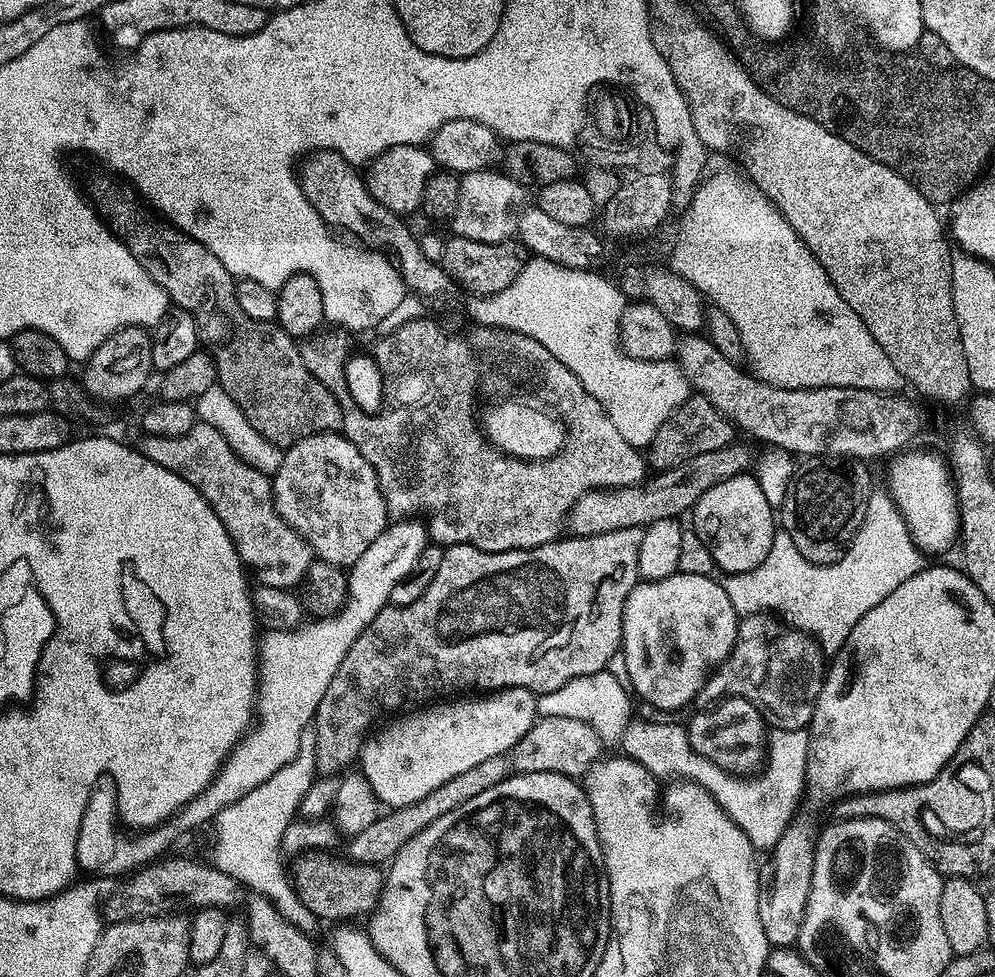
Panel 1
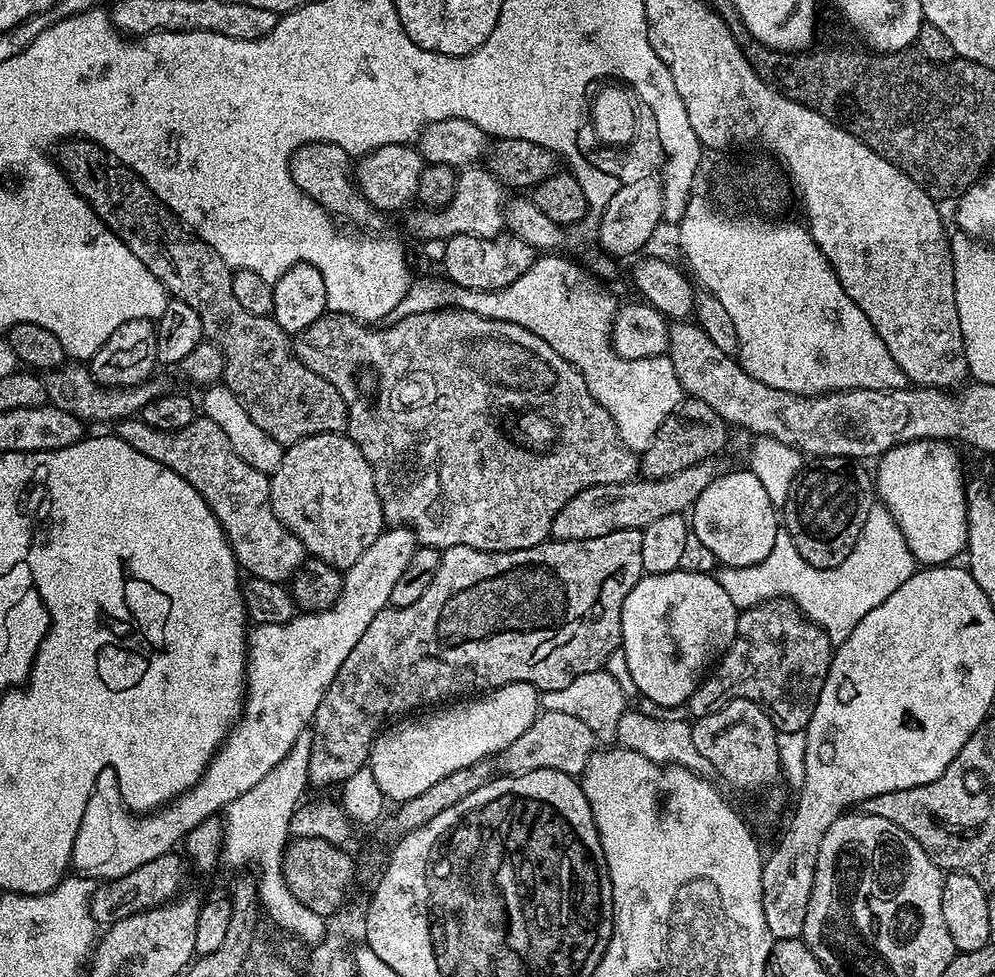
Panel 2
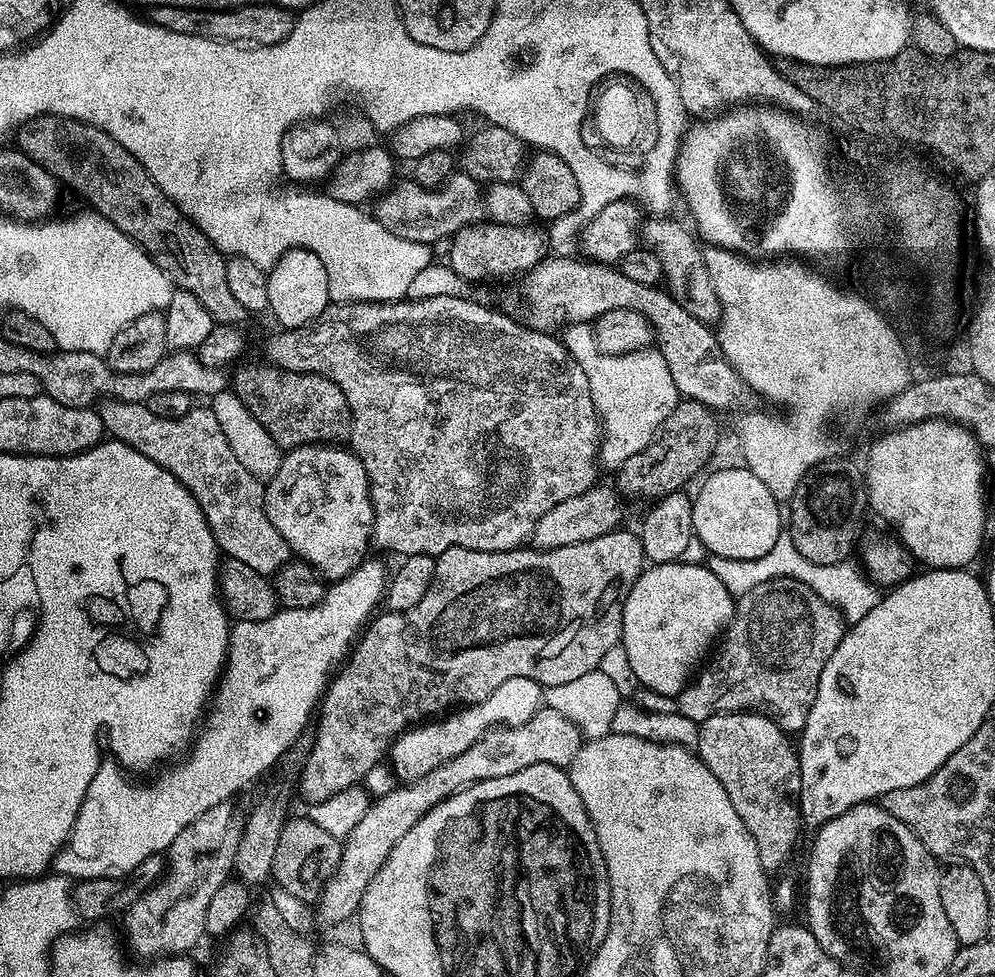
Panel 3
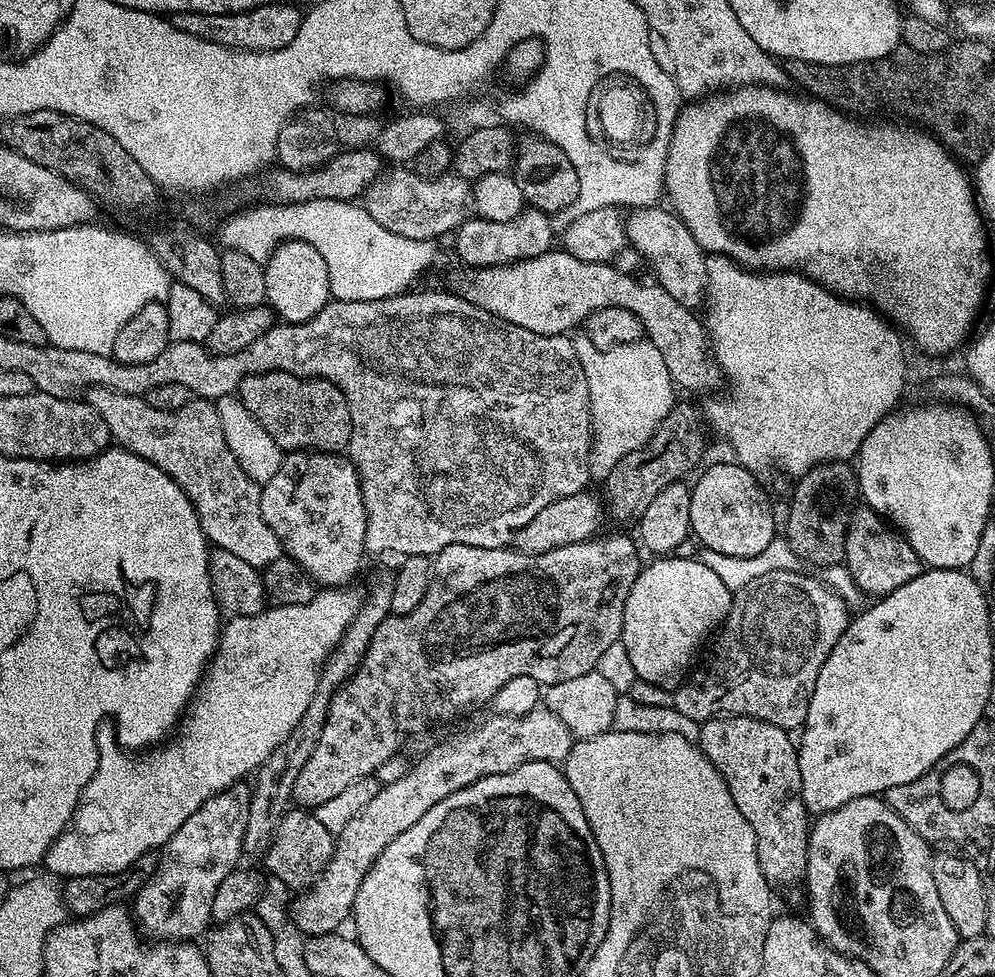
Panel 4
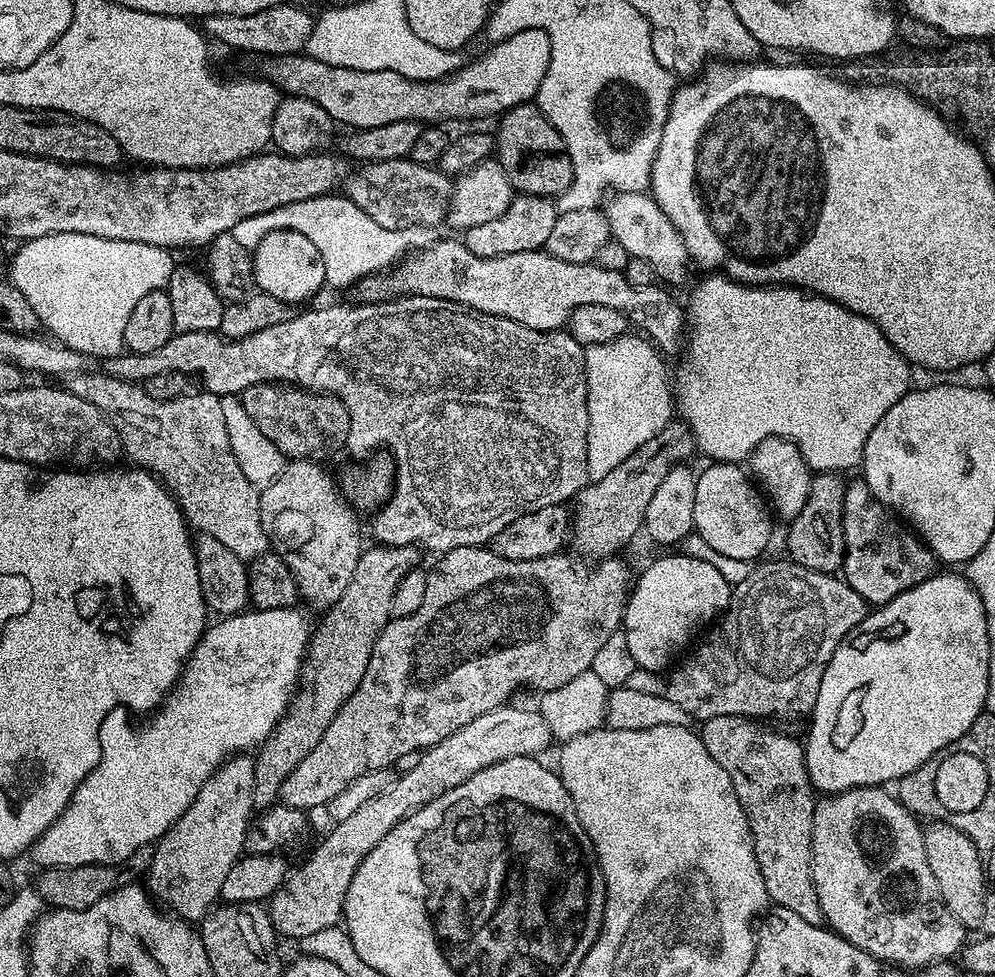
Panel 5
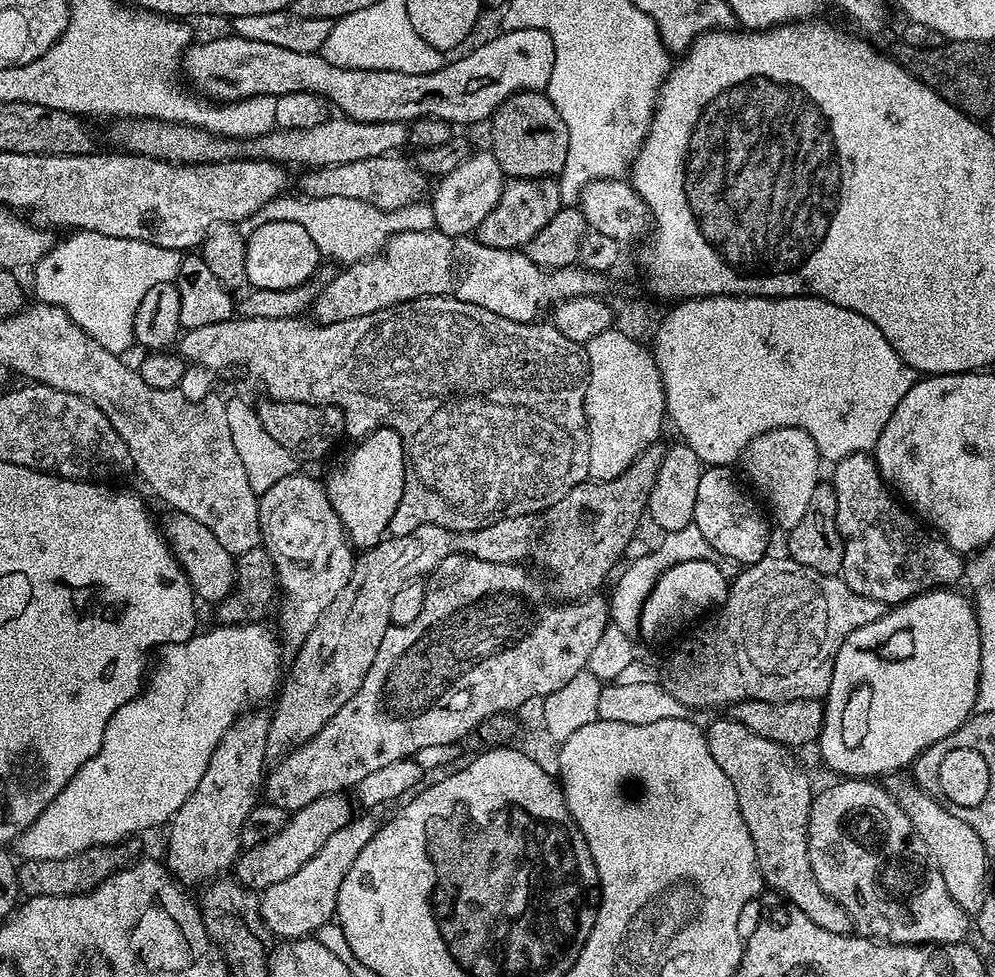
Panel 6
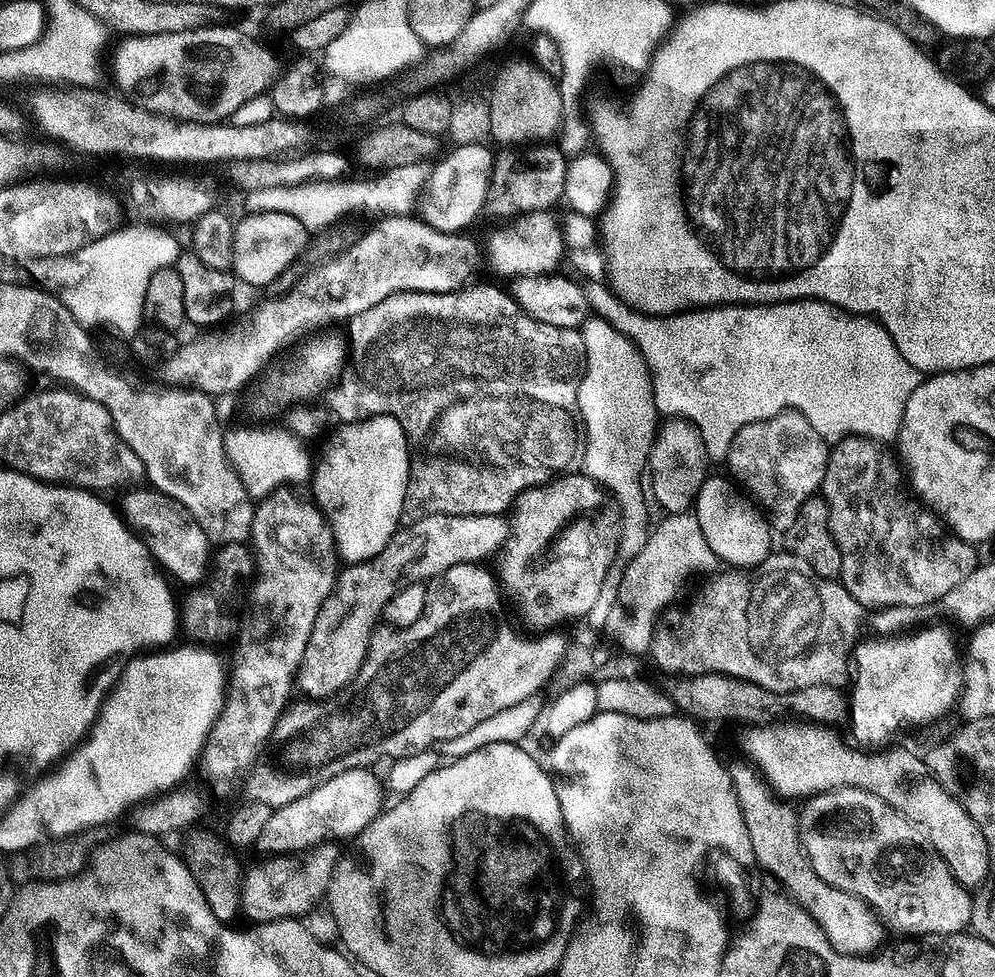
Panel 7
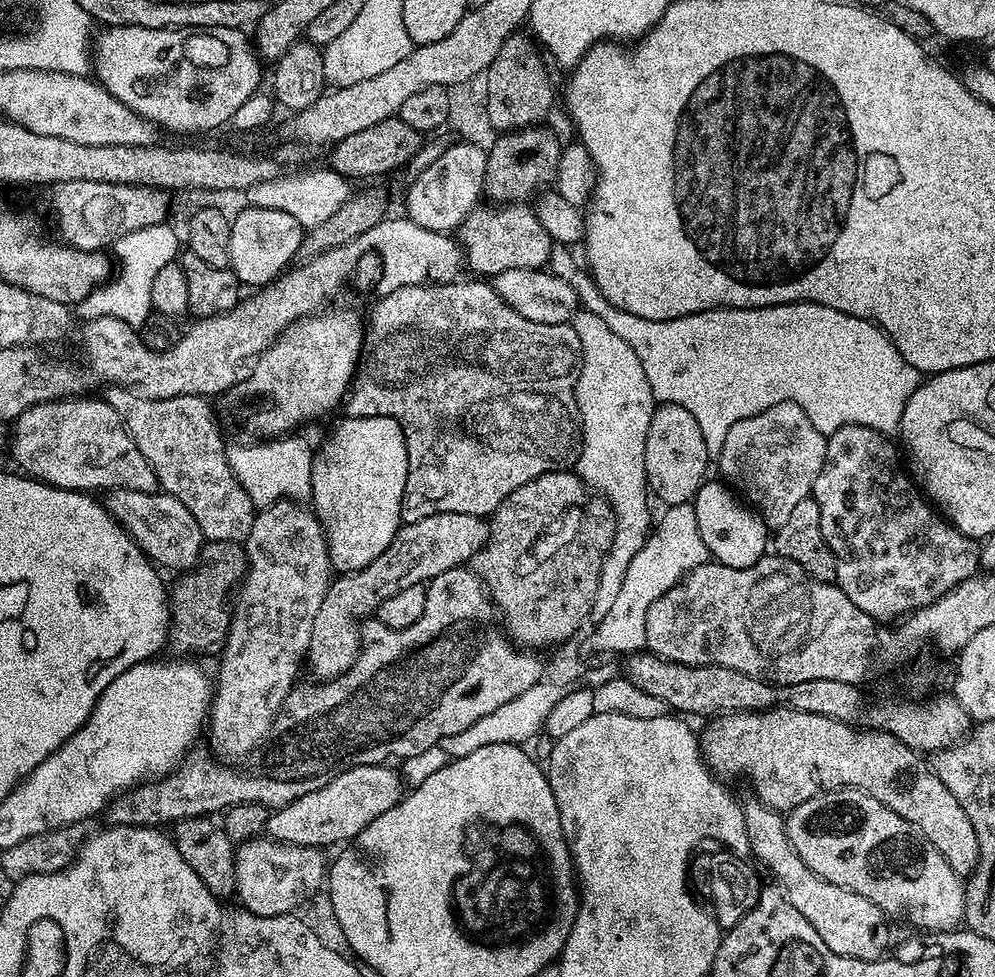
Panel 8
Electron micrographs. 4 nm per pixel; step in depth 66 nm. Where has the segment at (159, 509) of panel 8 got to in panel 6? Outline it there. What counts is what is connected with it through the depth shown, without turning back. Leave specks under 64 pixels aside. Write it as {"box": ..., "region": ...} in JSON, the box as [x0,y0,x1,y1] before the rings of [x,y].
{"box":[162,510,236,606],"region":[[[175,510],[165,513],[164,520],[162,519],[164,539],[176,555],[177,562],[184,567],[192,593],[197,601],[204,603],[205,600],[209,606],[219,604],[232,593],[232,587],[236,585],[236,557],[230,554],[230,550],[222,547],[222,542],[218,542],[218,538],[214,538],[213,532],[202,526],[202,522],[190,518],[190,514],[182,514]]]}

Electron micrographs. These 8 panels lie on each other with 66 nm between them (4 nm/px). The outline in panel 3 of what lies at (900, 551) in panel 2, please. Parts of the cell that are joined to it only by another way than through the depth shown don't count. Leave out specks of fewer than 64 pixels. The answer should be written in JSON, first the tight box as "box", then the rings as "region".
{"box":[706,530,882,625],"region":[[[786,530],[780,532],[777,541],[774,542],[773,549],[760,558],[732,559],[709,555],[707,559],[706,567],[726,586],[726,590],[734,598],[744,596],[764,582],[779,579],[797,580],[811,591],[820,588],[821,599],[831,605],[849,625],[856,624],[862,618],[866,618],[866,614],[870,614],[870,610],[874,610],[874,606],[880,601],[882,595],[881,589],[876,589],[856,569],[852,560],[836,564],[816,564],[810,562],[808,558],[802,557],[802,554],[798,552],[798,548],[794,546],[792,536]]]}

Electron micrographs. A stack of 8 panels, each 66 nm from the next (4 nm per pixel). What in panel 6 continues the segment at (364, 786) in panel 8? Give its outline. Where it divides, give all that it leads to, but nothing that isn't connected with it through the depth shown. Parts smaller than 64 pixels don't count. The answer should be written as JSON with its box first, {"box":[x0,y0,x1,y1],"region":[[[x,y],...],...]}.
{"box":[234,794,354,890],"region":[[[344,794],[323,796],[291,813],[283,826],[268,840],[245,847],[241,851],[234,865],[235,879],[245,888],[263,890],[274,882],[290,878],[294,870],[301,868],[307,860],[314,858],[314,854],[318,854],[318,850],[322,850],[322,846],[326,846],[326,838],[330,838],[330,834],[338,834],[338,830],[342,830],[342,826],[353,819],[354,811],[348,805],[348,798]]]}

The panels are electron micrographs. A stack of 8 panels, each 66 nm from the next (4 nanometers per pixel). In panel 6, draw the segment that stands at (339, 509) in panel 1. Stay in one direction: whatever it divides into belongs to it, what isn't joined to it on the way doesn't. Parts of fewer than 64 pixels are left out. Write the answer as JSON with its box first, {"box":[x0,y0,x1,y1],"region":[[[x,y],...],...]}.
{"box":[259,470,354,650],"region":[[[297,470],[291,476],[282,478],[282,482],[274,482],[274,486],[270,486],[270,490],[266,490],[259,497],[260,539],[274,562],[282,593],[278,600],[278,636],[287,647],[289,644],[289,649],[292,650],[300,648],[302,642],[306,642],[306,634],[314,630],[314,622],[322,618],[322,610],[326,610],[326,606],[330,606],[330,602],[338,598],[342,586],[349,581],[354,561],[354,548],[338,514],[335,513],[334,506],[331,505],[325,485],[312,476],[303,476],[302,472]]]}

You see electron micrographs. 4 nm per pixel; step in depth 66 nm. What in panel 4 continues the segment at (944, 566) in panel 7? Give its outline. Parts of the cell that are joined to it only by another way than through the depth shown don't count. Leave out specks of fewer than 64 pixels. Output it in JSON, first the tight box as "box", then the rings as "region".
{"box":[843,506,922,598],"region":[[[867,506],[857,507],[853,511],[846,534],[843,563],[861,593],[865,597],[872,596],[868,598],[888,596],[894,590],[898,590],[898,586],[906,586],[906,582],[918,578],[922,571],[920,558],[914,552],[914,546],[910,546],[910,542],[906,542],[906,538],[887,523],[884,517]]]}

